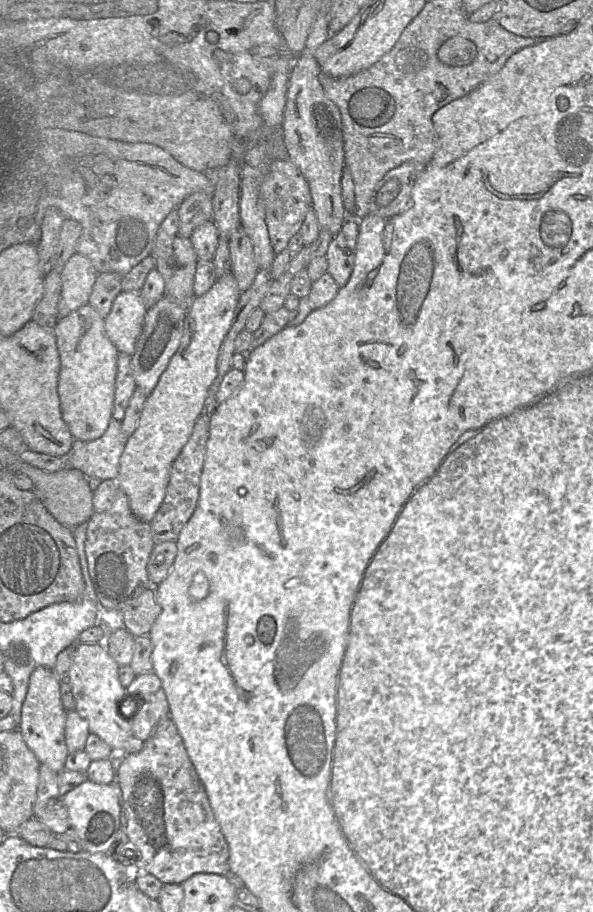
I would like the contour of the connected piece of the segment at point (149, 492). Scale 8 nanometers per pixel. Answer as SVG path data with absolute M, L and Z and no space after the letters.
M229 271L219 277L206 294L194 298L188 309L180 347L147 397L138 426L126 442L116 482L127 496L134 515L143 522L150 523L160 508L172 464L203 413L208 390L217 376L219 349L232 325L241 293Z

